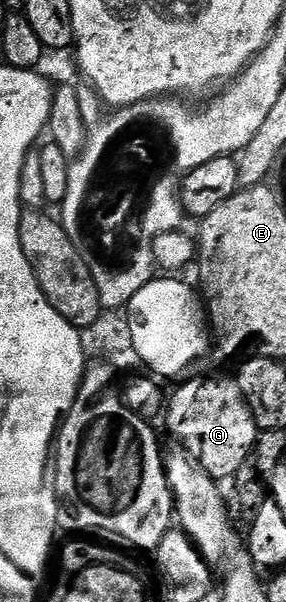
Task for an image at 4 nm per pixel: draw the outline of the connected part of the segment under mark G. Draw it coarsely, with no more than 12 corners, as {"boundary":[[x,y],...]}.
{"boundary":[[187,378],[166,427],[216,481],[260,434],[237,382]]}

